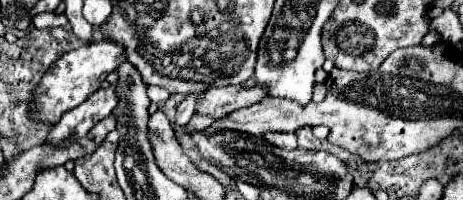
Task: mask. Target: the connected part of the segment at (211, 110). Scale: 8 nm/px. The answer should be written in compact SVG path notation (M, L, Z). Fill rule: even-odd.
M249 79L247 83L241 83L241 85L211 87L199 97L197 107L195 107L195 115L183 127L183 131L187 135L205 131L211 123L215 123L223 115L243 109L243 107L249 107L251 103L257 103L265 95L267 93L263 91L263 87L255 87L253 79Z

